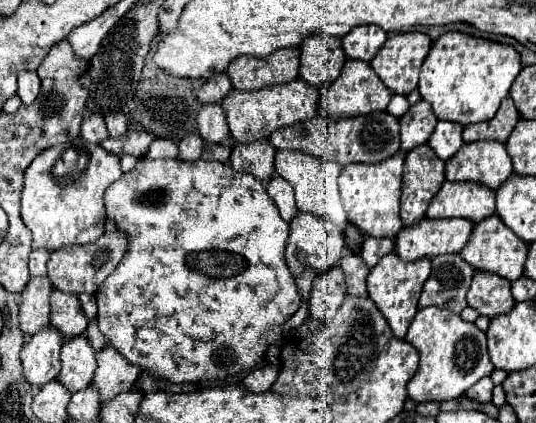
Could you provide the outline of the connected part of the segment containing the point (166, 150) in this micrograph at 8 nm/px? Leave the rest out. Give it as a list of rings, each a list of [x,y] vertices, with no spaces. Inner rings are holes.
[[[155,139],[147,155],[149,157],[177,157],[178,145],[169,139]]]

